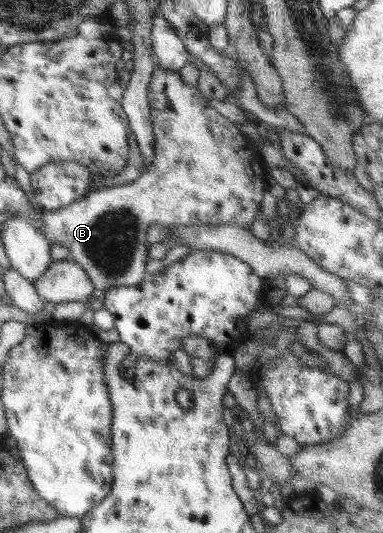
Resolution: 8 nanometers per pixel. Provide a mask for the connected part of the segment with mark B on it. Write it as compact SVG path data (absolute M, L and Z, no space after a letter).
M155 68L151 74L147 97L155 137L155 157L148 170L135 182L112 188L104 187L56 210L42 209L40 221L32 221L32 226L44 234L48 243L64 246L69 251L70 259L86 271L95 288L100 290L136 286L152 278L146 272L149 257L146 230L150 226L238 224L249 229L266 191L265 167L250 138L211 108L196 85L184 84L180 72Z

